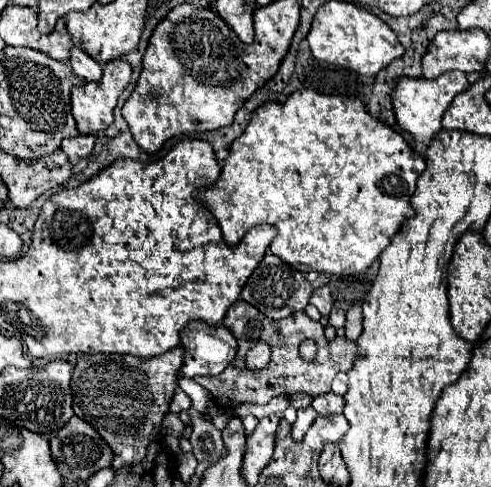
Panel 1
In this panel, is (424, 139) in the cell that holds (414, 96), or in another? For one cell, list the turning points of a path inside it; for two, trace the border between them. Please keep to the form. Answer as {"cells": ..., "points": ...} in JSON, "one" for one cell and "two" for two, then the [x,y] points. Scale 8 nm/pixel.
{"cells":"one","points":[[420,118]]}

